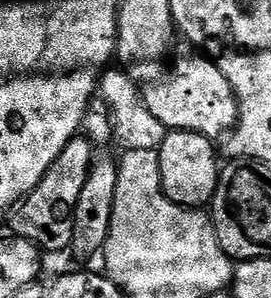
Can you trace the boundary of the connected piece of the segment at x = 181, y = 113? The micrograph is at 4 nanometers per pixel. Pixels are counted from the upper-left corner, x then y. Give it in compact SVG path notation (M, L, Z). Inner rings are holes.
M201 53L185 55L181 60L172 64L171 70L166 78L159 83L146 86L143 91L143 102L145 107L151 111L151 115L167 129L174 131L194 131L203 137L217 141L219 137L228 136L236 127L238 121L237 98L223 73L212 59Z

